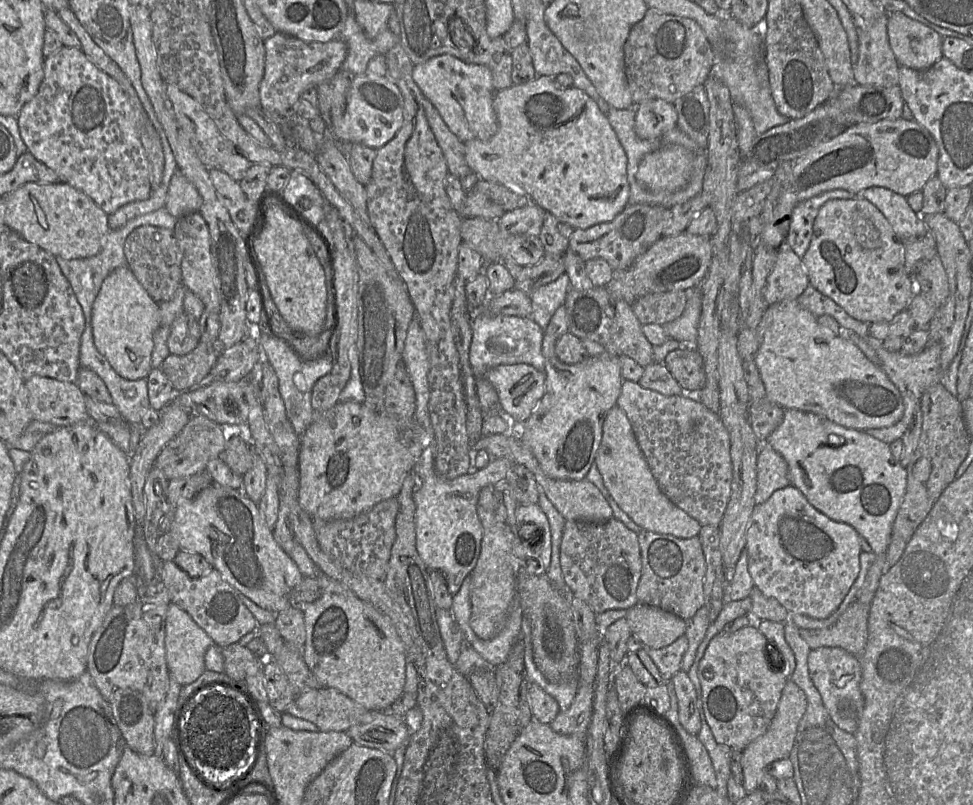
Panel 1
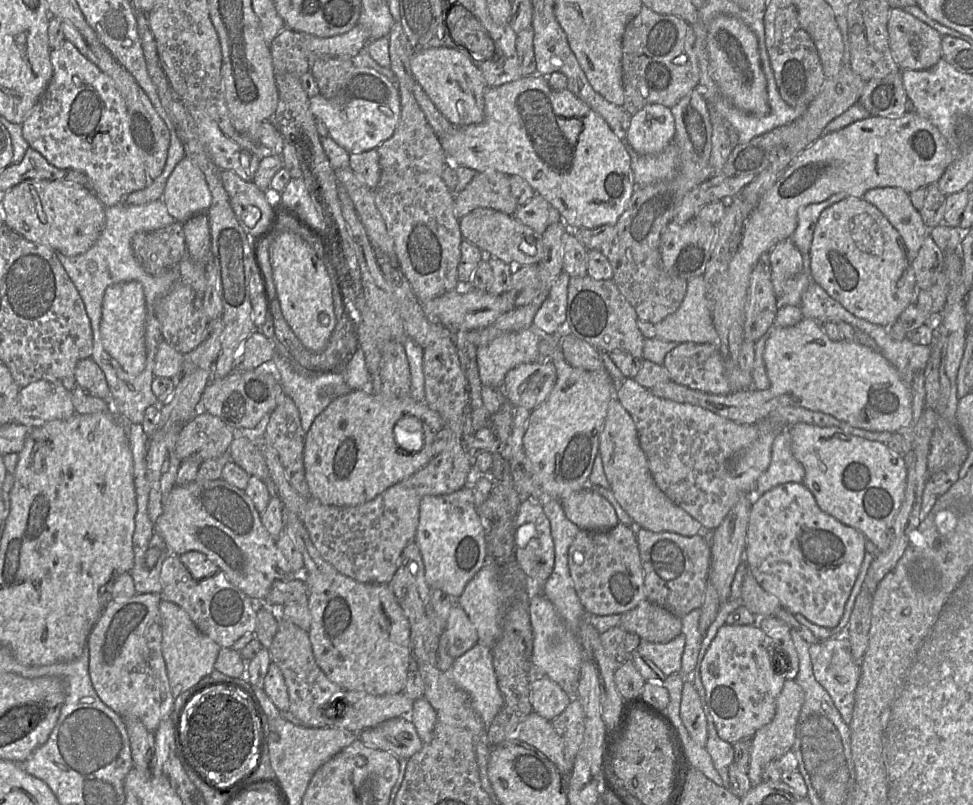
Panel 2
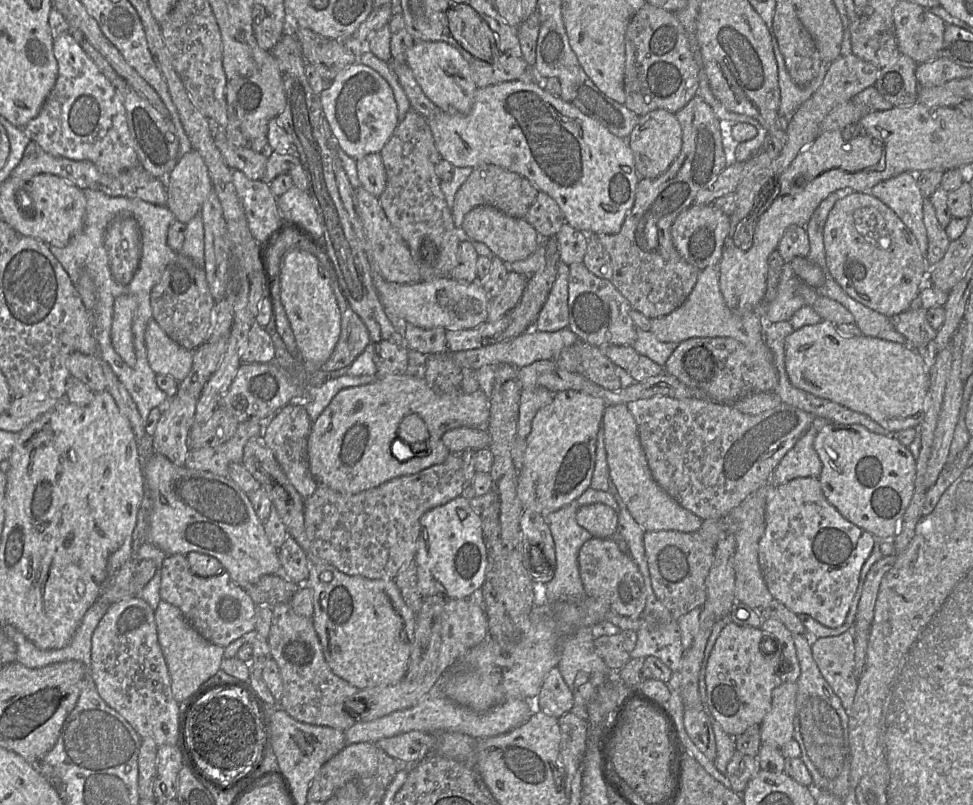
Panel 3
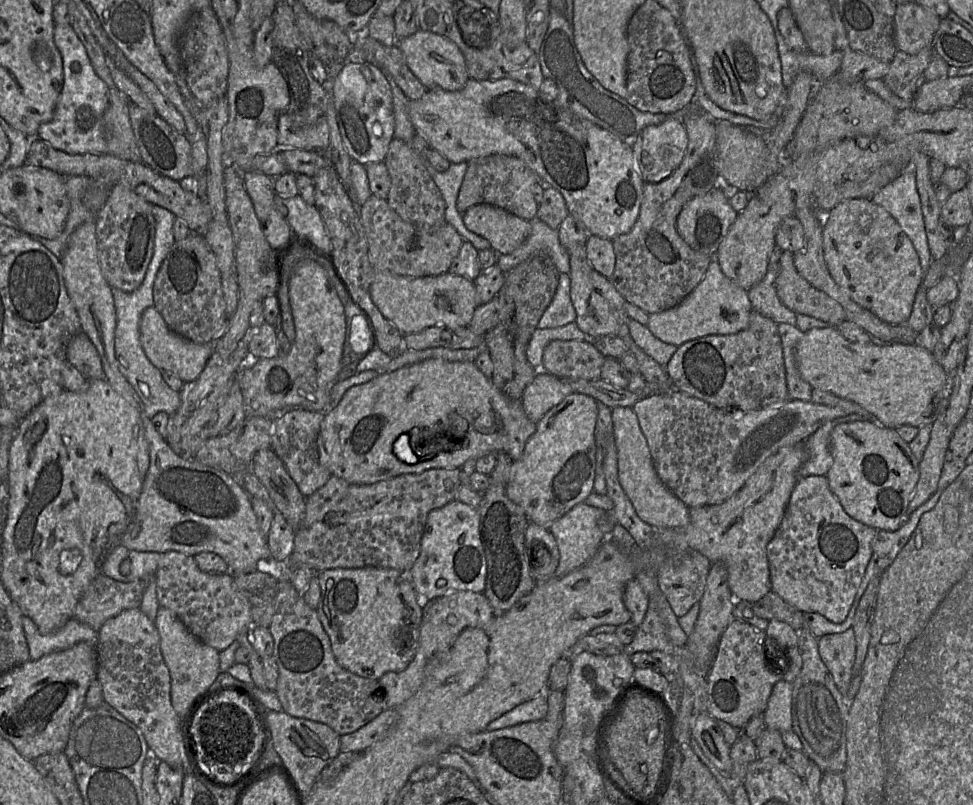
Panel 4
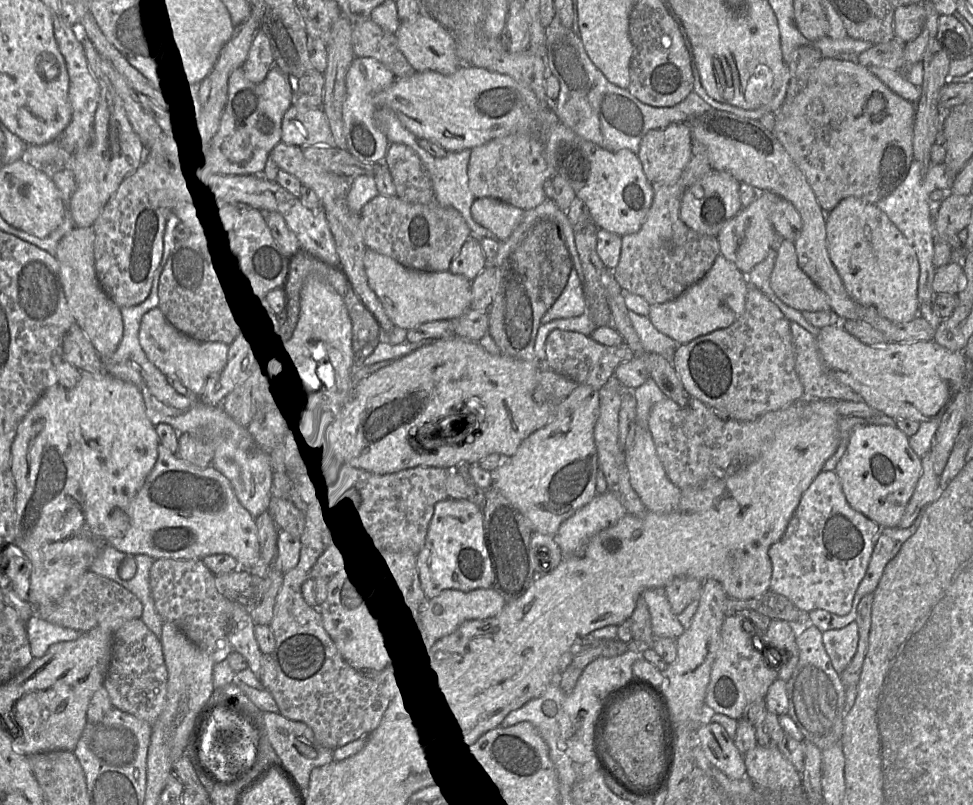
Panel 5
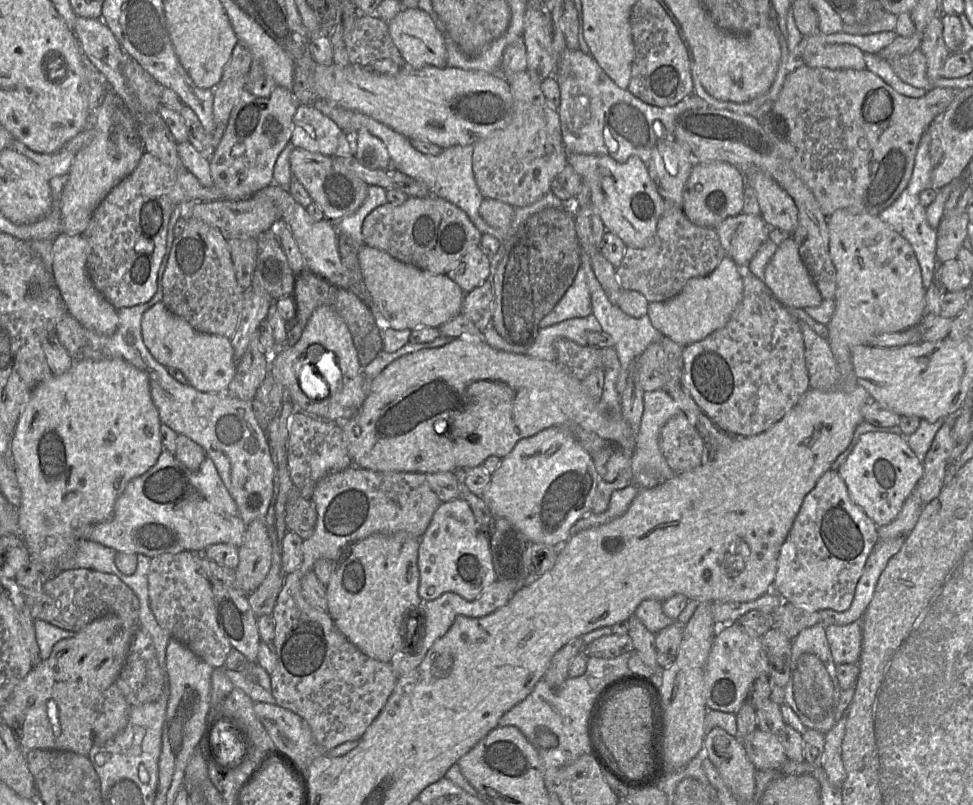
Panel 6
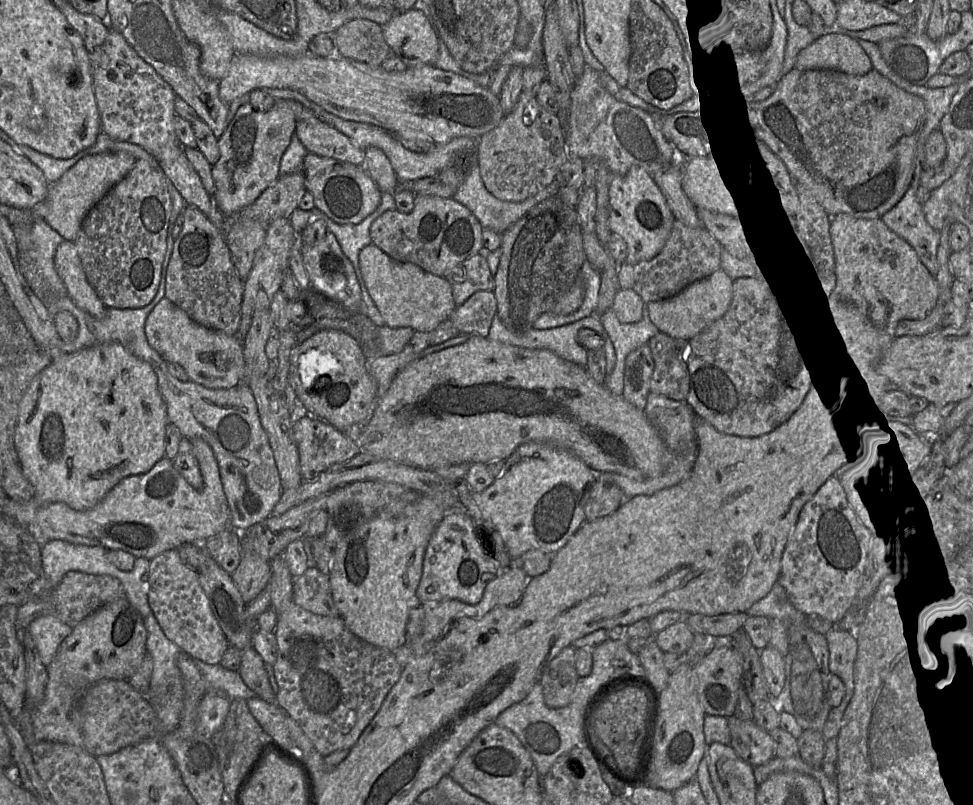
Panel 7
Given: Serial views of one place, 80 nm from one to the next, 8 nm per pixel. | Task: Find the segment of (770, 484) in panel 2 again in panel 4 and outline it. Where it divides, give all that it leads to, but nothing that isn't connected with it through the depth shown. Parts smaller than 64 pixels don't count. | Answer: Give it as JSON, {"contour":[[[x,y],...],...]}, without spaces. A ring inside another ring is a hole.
{"contour":[[[843,417],[825,422],[803,443],[808,452],[808,459],[799,470],[799,478],[809,475],[825,476],[833,464],[830,431],[838,423],[845,423]]]}

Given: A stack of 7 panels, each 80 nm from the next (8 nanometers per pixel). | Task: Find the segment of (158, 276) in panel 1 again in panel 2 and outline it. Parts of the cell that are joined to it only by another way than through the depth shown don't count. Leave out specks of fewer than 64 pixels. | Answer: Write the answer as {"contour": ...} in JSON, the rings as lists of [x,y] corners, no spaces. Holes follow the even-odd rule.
{"contour":[[[175,221],[171,225],[148,232],[139,232],[132,238],[134,256],[143,269],[151,275],[159,275],[177,265],[186,254],[183,223]]]}

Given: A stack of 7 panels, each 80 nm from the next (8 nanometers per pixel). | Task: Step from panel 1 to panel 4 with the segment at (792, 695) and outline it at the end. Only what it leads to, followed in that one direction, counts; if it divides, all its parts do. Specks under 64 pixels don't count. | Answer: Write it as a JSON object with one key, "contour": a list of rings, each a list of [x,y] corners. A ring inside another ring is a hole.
{"contour":[[[784,679],[774,685],[763,713],[767,728],[781,733],[792,730],[792,691],[793,683]]]}

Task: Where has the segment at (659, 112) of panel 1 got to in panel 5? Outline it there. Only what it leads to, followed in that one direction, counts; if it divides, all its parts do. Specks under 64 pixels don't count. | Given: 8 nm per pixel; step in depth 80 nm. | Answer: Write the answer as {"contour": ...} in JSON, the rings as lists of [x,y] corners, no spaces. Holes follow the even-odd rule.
{"contour":[[[687,123],[652,129],[642,138],[637,157],[651,184],[672,184],[691,157],[692,137]]]}

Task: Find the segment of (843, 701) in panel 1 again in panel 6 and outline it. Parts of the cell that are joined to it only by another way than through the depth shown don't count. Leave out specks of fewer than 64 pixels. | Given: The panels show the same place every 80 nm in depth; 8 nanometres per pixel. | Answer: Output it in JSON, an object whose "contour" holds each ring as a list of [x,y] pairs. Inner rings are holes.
{"contour":[[[861,623],[825,627],[830,652],[836,666],[859,663],[862,647]]]}

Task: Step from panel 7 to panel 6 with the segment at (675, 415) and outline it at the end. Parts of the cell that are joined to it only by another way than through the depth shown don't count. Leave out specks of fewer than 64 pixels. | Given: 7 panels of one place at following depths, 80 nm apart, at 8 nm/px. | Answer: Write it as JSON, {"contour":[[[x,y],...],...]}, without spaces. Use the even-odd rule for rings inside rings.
{"contour":[[[665,390],[645,391],[641,423],[636,433],[631,470],[633,484],[638,473],[651,473],[667,480],[674,475],[659,446],[659,435],[663,425],[683,412]]]}

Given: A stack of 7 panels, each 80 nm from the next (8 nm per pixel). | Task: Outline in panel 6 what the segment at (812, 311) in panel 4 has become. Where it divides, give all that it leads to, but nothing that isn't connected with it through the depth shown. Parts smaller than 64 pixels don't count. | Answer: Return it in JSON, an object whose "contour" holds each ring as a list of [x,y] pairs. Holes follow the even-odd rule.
{"contour":[[[792,238],[777,246],[765,268],[764,282],[772,295],[787,307],[816,307],[823,300]]]}

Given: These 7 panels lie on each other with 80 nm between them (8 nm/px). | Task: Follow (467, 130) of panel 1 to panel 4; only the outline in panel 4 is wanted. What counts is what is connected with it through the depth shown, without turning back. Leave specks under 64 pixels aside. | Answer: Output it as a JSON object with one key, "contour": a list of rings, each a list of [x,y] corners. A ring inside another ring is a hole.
{"contour":[[[418,29],[397,44],[408,67],[426,89],[439,87],[457,91],[462,89],[470,78],[463,54],[457,44],[444,36]]]}

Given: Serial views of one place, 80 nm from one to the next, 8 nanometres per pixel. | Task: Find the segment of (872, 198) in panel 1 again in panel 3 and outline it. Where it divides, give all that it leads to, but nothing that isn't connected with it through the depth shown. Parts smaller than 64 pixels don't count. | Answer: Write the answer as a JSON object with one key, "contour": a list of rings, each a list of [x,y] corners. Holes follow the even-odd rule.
{"contour":[[[904,172],[873,186],[871,194],[891,208],[915,236],[924,257],[928,238],[924,224],[922,194],[915,173]]]}

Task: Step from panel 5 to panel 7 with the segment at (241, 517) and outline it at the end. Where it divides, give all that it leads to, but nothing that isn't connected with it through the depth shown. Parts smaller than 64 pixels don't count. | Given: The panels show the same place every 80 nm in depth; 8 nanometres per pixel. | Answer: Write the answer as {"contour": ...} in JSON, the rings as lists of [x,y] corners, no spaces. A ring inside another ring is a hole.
{"contour":[[[200,438],[189,440],[203,479],[201,489],[191,487],[174,468],[173,460],[163,457],[147,473],[123,478],[100,503],[89,510],[76,511],[61,502],[42,503],[34,498],[19,502],[8,497],[3,512],[26,528],[41,547],[53,540],[63,540],[72,544],[99,546],[106,550],[122,550],[136,558],[144,557],[150,561],[164,551],[177,549],[184,543],[202,543],[215,534],[231,529],[231,516],[212,448]]]}

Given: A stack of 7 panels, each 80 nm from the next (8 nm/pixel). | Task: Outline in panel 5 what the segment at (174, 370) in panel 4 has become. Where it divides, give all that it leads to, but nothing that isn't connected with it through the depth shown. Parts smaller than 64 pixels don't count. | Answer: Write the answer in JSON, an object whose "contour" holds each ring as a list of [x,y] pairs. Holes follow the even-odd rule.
{"contour":[[[157,307],[148,310],[141,319],[139,342],[147,358],[165,375],[176,375],[193,395],[203,393],[207,379],[220,373],[228,357],[225,341],[199,341],[180,332]]]}

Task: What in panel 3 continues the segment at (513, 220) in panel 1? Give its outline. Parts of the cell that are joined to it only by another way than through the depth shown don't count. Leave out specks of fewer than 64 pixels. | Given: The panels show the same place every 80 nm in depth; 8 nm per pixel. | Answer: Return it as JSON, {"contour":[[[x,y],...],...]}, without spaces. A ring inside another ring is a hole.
{"contour":[[[544,192],[538,193],[524,219],[534,227],[541,239],[554,237],[565,223],[557,202]]]}

